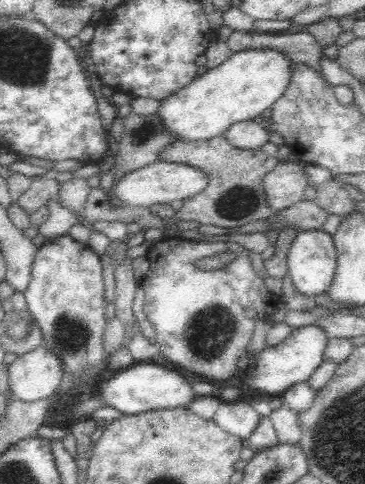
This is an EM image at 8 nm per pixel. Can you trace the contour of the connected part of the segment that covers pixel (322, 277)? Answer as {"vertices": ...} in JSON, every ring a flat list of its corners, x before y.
{"vertices":[[308,230,296,234,288,252,288,274,293,288,300,294,312,296,322,294,330,288,337,268,337,254,334,238,322,230]]}

